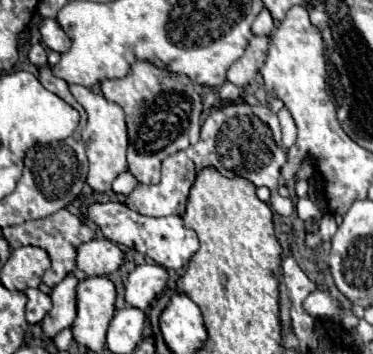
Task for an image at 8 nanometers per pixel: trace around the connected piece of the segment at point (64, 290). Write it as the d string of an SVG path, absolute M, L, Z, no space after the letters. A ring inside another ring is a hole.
M68 273L60 285L54 287L50 293L52 297L52 311L44 317L42 329L48 337L54 337L62 329L70 327L76 317L76 287L78 277L74 273Z

